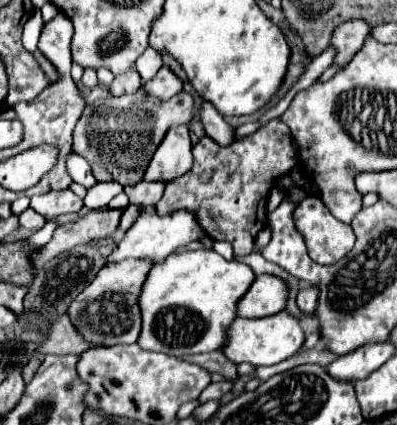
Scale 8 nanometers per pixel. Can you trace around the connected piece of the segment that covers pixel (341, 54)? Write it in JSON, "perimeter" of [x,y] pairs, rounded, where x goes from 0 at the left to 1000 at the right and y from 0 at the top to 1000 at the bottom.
{"perimeter":[[[882,45],[882,49],[856,54],[836,78],[836,111],[846,115],[841,153],[866,158],[912,111],[917,87],[927,78],[932,78],[932,64],[912,45]]]}

